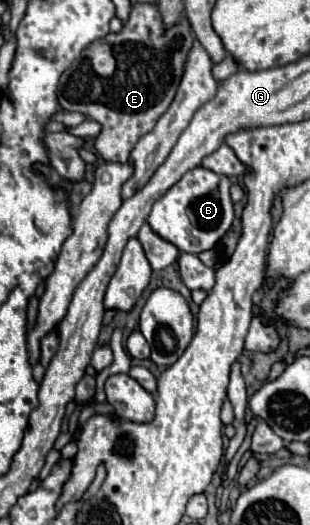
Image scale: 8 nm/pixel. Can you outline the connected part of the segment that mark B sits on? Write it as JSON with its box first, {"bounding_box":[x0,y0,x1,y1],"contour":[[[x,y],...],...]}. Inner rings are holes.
{"bounding_box":[148,167,234,253],"contour":[[[196,167],[190,169],[176,185],[172,185],[154,205],[148,217],[150,227],[174,243],[184,253],[200,253],[218,245],[218,241],[226,235],[234,219],[234,205],[230,201],[230,179],[226,175],[218,175],[210,169]]]}

